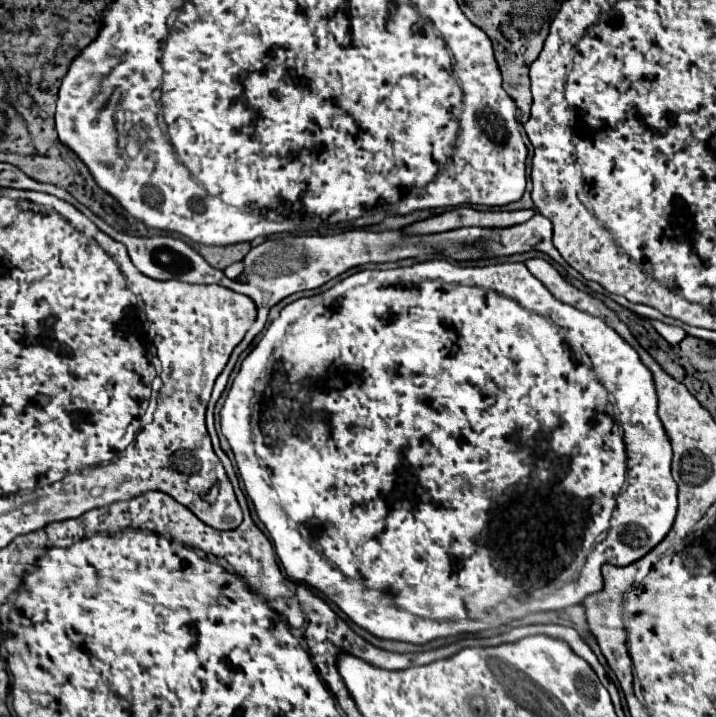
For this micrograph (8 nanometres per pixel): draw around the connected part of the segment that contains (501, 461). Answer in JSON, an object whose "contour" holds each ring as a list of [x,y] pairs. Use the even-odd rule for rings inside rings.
{"contour":[[[425,261],[425,263],[415,263],[411,267],[399,267],[399,269],[365,269],[365,271],[357,271],[353,275],[349,275],[347,279],[335,283],[329,291],[325,293],[319,293],[319,295],[313,295],[313,297],[303,297],[291,305],[287,305],[281,315],[269,325],[269,329],[265,331],[265,335],[261,337],[261,341],[255,345],[255,349],[243,359],[237,377],[233,379],[233,385],[227,393],[227,399],[225,399],[225,405],[221,409],[221,433],[225,435],[225,439],[229,441],[231,445],[231,451],[235,455],[235,463],[237,463],[237,469],[239,469],[239,475],[243,479],[243,485],[245,485],[245,491],[249,495],[249,499],[253,501],[255,505],[255,511],[257,511],[257,517],[261,519],[261,523],[265,525],[265,529],[269,531],[269,537],[275,545],[275,551],[289,575],[289,579],[297,581],[297,583],[303,583],[307,587],[313,587],[317,589],[319,593],[323,593],[327,599],[331,599],[355,625],[359,625],[361,629],[369,631],[371,635],[379,637],[379,639],[391,639],[391,641],[405,641],[405,643],[413,643],[413,645],[425,645],[433,639],[445,639],[445,637],[453,637],[453,635],[463,635],[463,633],[481,633],[481,631],[495,629],[499,625],[507,624],[511,627],[524,626],[519,623],[521,619],[529,617],[529,615],[535,615],[535,613],[549,613],[549,611],[555,611],[555,609],[563,609],[563,607],[569,607],[569,605],[579,605],[587,595],[591,593],[597,593],[601,591],[601,567],[605,563],[609,565],[617,565],[617,567],[623,567],[623,565],[631,565],[635,561],[639,561],[641,557],[645,557],[653,547],[657,547],[665,535],[669,533],[673,521],[675,521],[675,513],[677,513],[677,485],[671,477],[671,443],[669,443],[669,437],[661,425],[661,419],[657,417],[657,391],[655,391],[655,383],[653,383],[653,377],[651,377],[651,371],[641,363],[637,351],[627,343],[623,341],[605,321],[601,321],[599,317],[591,317],[571,305],[565,305],[561,303],[559,299],[555,299],[549,289],[537,281],[529,269],[525,267],[525,263],[497,263],[497,265],[489,265],[489,267],[465,267],[465,265],[455,265],[451,261]],[[609,393],[615,397],[615,403],[617,403],[617,409],[620,414],[618,416],[618,422],[621,427],[617,427],[617,421],[613,419],[613,415],[609,415]],[[473,527],[477,527],[477,551],[473,551],[473,539],[469,539],[469,531],[473,531]],[[509,535],[519,535],[517,537],[517,545],[523,543],[523,547],[513,547],[513,549],[501,549],[499,553],[495,553],[495,547],[487,547],[487,543],[511,543],[515,537],[509,537]],[[509,613],[513,613],[513,619],[509,619],[509,623],[502,623],[495,617],[497,615],[503,615],[505,617],[511,617]]]}

